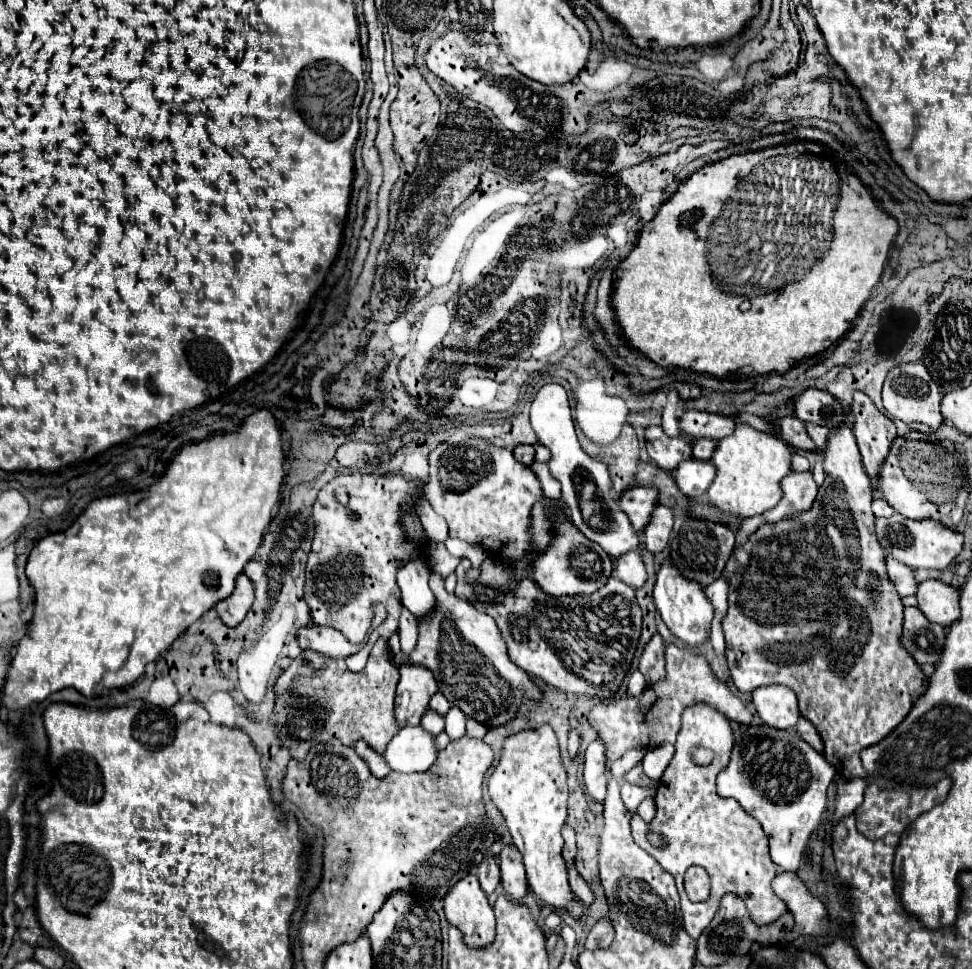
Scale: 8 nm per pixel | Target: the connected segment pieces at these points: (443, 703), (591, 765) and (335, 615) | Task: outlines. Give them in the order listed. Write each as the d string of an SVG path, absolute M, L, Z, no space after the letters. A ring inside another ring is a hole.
M435 693L435 695L431 697L431 709L437 711L439 715L447 715L447 711L451 709L451 703L449 703L441 693Z
M595 739L585 751L585 787L595 801L603 801L607 793L607 755L601 739Z
M353 473L353 475L339 475L339 477L331 479L327 485L321 487L321 491L319 491L319 495L317 495L317 501L313 503L315 539L313 539L313 547L311 547L311 553L309 553L309 559L307 559L307 567L305 567L305 601L307 601L309 609L311 609L311 617L313 617L313 621L315 621L317 625L333 627L333 629L341 631L351 643L361 643L361 641L367 637L369 627L371 627L371 621L373 621L373 605L375 605L375 603L383 603L383 605L387 607L387 611L389 611L389 617L387 617L387 621L381 625L381 637L383 637L383 639L389 639L389 635L397 631L397 621L399 621L401 607L403 607L403 605L401 605L401 591L399 591L399 585L397 585L397 579L395 579L397 569L399 569L399 565L403 565L403 563L405 563L407 559L411 559L411 557L427 559L427 555L429 555L429 541L423 541L423 549L421 549L421 545L419 545L417 541L409 539L407 533L405 533L403 527L401 527L401 513L403 513L403 509L415 509L415 497L421 493L421 487L423 487L423 481L419 481L419 479L407 479L407 477L397 475L397 473ZM335 487L347 487L347 491L349 491L349 503L347 503L347 505L341 505L341 503L333 497Z

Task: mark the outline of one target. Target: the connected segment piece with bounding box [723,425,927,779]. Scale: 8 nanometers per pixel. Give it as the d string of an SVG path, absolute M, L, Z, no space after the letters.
M837 427L831 431L831 437L827 441L825 453L823 453L823 467L825 467L825 483L819 487L819 495L811 507L811 511L805 511L803 515L795 515L789 519L781 519L777 523L763 523L753 535L749 535L747 543L733 551L733 557L729 559L725 573L729 575L729 611L723 619L723 633L725 633L725 655L729 661L729 671L735 687L743 693L753 691L755 687L767 685L767 683L783 683L791 687L791 691L797 695L799 713L809 719L815 729L819 731L825 751L823 757L837 769L841 777L865 779L865 769L861 765L859 753L865 747L877 745L881 739L885 739L911 711L913 703L925 693L927 677L921 671L921 665L907 653L907 649L901 645L901 629L903 629L903 603L897 595L885 567L885 555L887 551L877 539L875 533L875 515L871 511L871 499L873 499L873 485L869 475L865 473L865 467L861 463L861 455L855 443L855 435L849 427Z

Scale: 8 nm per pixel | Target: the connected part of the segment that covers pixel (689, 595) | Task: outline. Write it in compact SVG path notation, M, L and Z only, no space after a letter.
M667 561L659 569L659 573L657 573L657 583L655 583L653 597L655 597L657 609L659 609L665 625L683 643L697 647L705 639L709 639L709 627L711 627L711 619L713 619L713 607L711 607L705 591L699 587L699 583L691 583L689 579L685 579L683 575L679 575L679 571L675 571L675 567L673 567L671 561Z

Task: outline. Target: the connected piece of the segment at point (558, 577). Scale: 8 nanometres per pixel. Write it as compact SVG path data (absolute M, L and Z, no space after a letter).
M563 515L555 519L555 537L553 545L539 553L533 559L533 569L531 569L531 579L553 597L561 595L591 595L599 591L609 575L613 571L613 559L597 545L585 539L583 533L577 531L577 527Z

